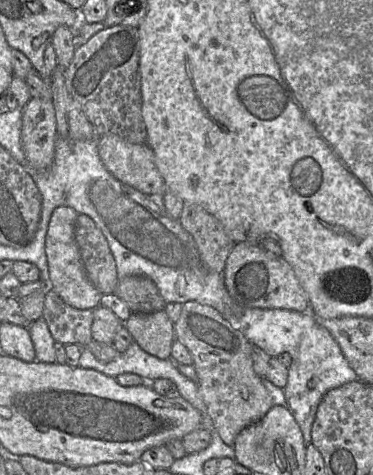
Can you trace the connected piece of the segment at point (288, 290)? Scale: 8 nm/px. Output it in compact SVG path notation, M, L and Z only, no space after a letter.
M236 243L226 260L223 278L230 296L244 307L309 311L307 294L289 263L259 246Z

